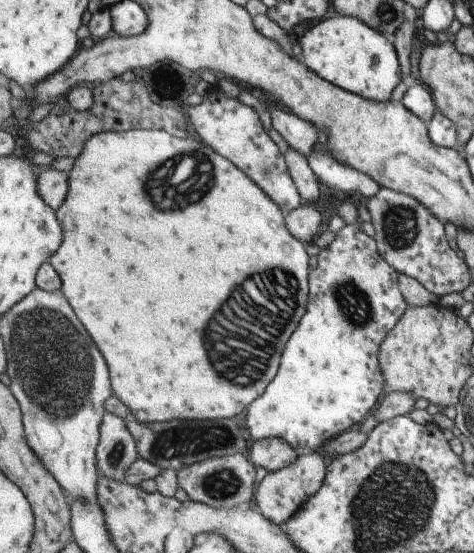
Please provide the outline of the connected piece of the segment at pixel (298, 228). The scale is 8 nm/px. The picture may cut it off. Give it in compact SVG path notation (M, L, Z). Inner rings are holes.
M304 203L286 217L288 229L303 242L313 243L320 236L323 215L313 203Z

